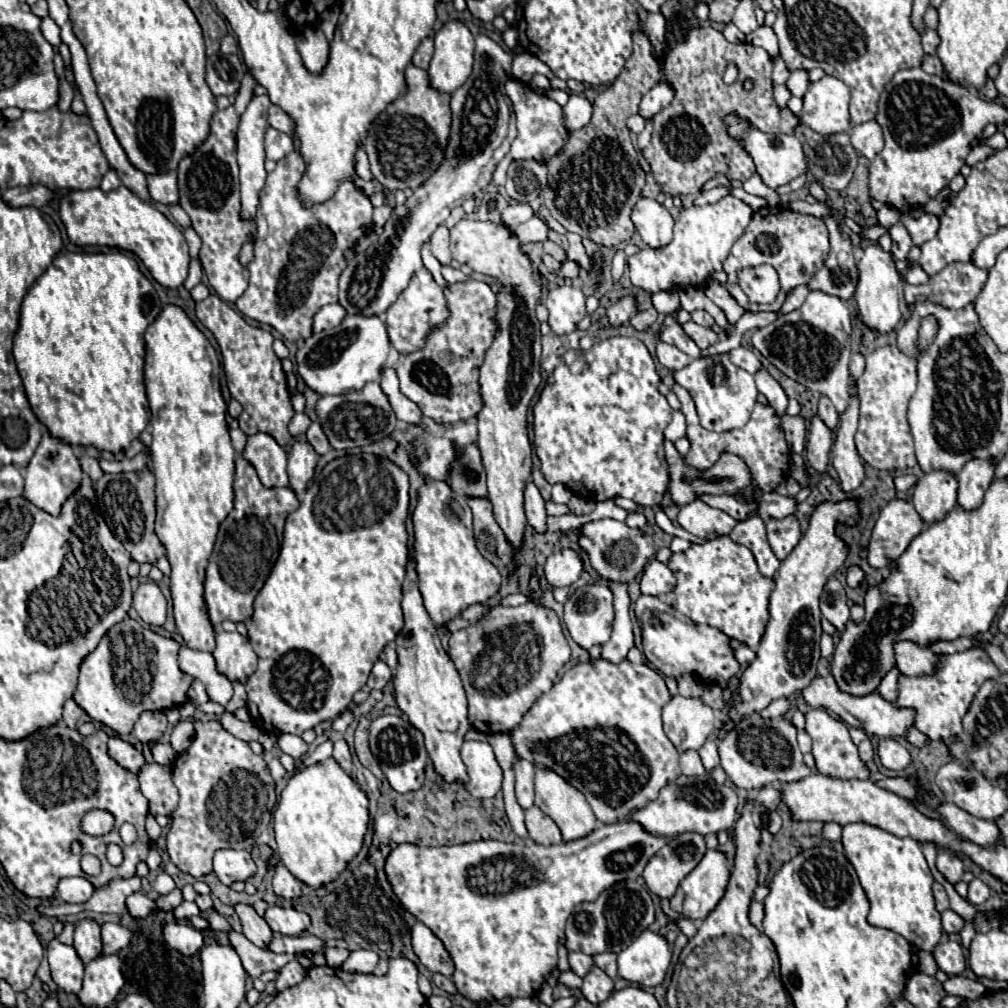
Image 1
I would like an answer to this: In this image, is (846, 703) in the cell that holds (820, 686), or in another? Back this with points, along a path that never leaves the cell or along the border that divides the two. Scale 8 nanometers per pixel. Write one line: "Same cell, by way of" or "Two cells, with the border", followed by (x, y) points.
Same cell, by way of (833, 696)

